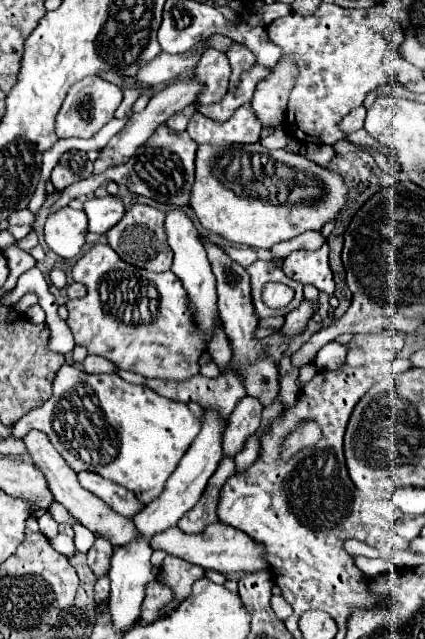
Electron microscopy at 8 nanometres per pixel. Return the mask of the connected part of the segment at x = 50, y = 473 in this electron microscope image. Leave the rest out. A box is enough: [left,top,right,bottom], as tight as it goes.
[23,430,137,548]

